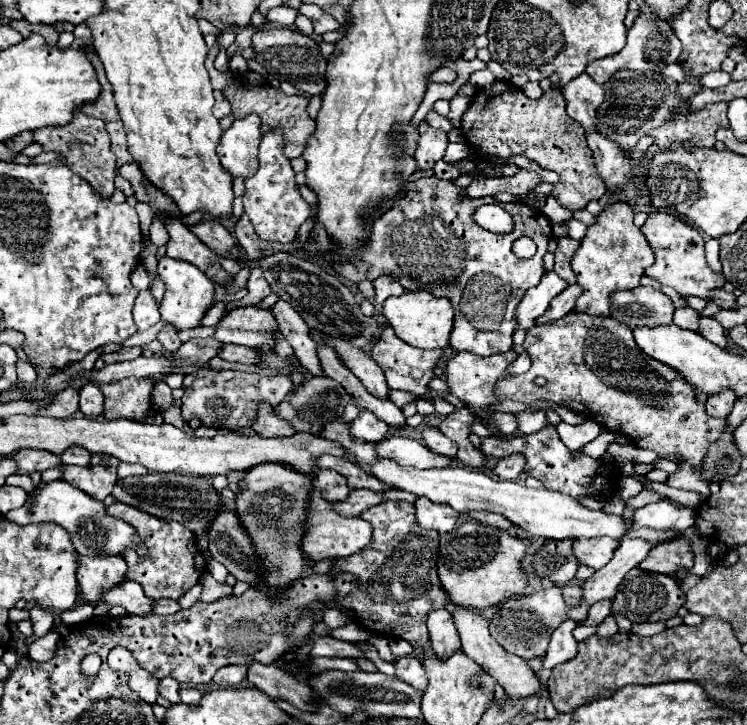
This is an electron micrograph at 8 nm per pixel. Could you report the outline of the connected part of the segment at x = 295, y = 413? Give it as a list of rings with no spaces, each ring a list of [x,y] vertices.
[[[312,377],[306,379],[298,391],[294,391],[294,395],[284,397],[284,401],[280,405],[276,405],[274,415],[278,419],[286,419],[298,433],[312,433],[314,437],[318,437],[322,433],[322,427],[336,421],[342,413],[346,403],[350,403],[352,397],[344,391],[344,387],[336,381],[332,381],[330,377]]]

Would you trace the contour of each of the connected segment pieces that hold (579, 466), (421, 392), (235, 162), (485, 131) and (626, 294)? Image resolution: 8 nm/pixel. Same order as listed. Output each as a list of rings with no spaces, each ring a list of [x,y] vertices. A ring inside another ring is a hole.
[[[546,425],[538,433],[532,435],[518,435],[518,437],[486,437],[482,439],[482,453],[488,457],[504,459],[514,453],[520,453],[526,459],[526,473],[530,477],[536,477],[544,483],[546,489],[562,491],[570,497],[596,497],[596,499],[608,499],[616,493],[618,481],[622,477],[622,471],[618,465],[604,465],[600,459],[592,459],[588,455],[578,455],[576,459],[570,457],[570,449],[560,441],[558,431],[554,425]]]
[[[386,325],[380,339],[372,345],[370,355],[382,367],[382,371],[386,375],[386,383],[388,383],[390,389],[402,389],[402,391],[414,395],[416,399],[424,399],[426,393],[428,393],[428,383],[434,379],[434,367],[442,359],[444,349],[424,351],[424,349],[410,347],[410,345],[406,345],[402,339],[398,339],[394,335],[394,329],[390,325]]]
[[[248,115],[236,119],[228,131],[224,131],[218,145],[218,155],[234,177],[252,177],[258,169],[258,145],[262,139],[260,119]]]
[[[508,81],[482,87],[462,115],[462,135],[476,159],[526,155],[526,159],[536,161],[540,167],[556,171],[562,187],[554,187],[552,197],[570,211],[580,211],[606,193],[606,185],[594,167],[592,151],[586,145],[586,131],[578,121],[566,115],[560,89],[550,89],[538,99],[528,99],[522,89]]]
[[[636,287],[612,295],[612,317],[630,329],[670,325],[672,315],[672,301],[654,287]]]

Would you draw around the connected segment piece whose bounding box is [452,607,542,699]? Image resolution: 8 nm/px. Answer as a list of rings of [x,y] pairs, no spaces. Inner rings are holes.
[[[454,607],[452,617],[454,617],[454,625],[456,625],[460,639],[462,639],[462,651],[472,661],[482,665],[482,669],[496,679],[496,683],[506,691],[506,695],[510,699],[524,699],[524,697],[542,693],[542,683],[540,683],[538,675],[530,669],[530,665],[524,659],[520,659],[518,655],[506,653],[496,641],[492,641],[490,633],[488,633],[488,621],[486,619],[482,619],[480,615],[476,615],[474,611],[464,609],[464,607]]]

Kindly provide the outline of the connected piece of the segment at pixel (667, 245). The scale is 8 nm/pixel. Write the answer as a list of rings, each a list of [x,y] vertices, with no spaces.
[[[666,211],[650,213],[642,227],[642,233],[656,255],[656,263],[646,269],[648,277],[660,281],[662,285],[674,287],[682,297],[696,295],[702,299],[708,299],[708,293],[712,289],[722,287],[726,283],[726,279],[722,275],[714,275],[706,263],[704,237],[698,233],[698,229],[690,227],[688,223],[682,223],[676,215]]]

